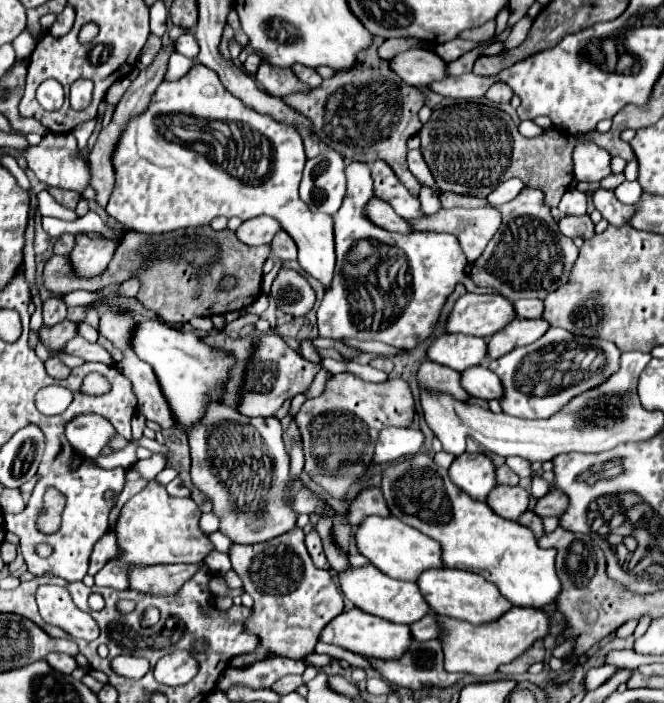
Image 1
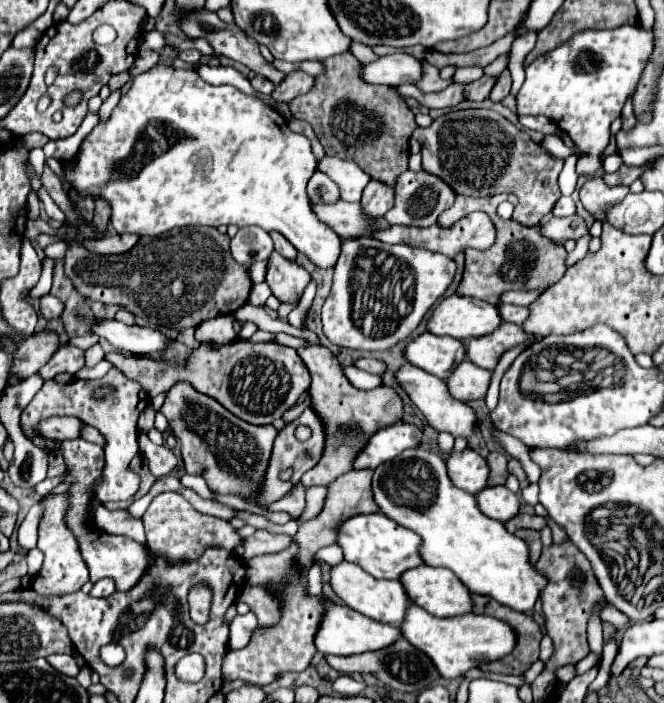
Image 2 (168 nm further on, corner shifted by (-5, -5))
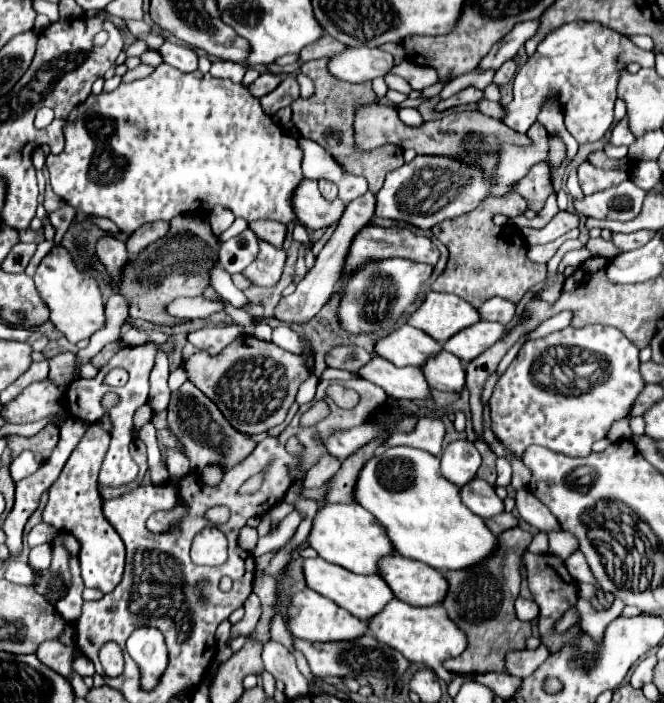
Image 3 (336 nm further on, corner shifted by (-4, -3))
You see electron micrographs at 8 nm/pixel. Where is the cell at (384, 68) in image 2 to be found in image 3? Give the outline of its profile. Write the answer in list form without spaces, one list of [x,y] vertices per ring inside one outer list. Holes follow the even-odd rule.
[[[347,48],[327,62],[331,76],[345,82],[367,82],[385,76],[393,68],[393,56],[379,48]]]

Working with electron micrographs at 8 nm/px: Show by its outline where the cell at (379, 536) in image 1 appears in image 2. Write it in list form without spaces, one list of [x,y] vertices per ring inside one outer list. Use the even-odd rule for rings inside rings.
[[[382,512],[376,514],[360,514],[350,518],[348,522],[344,522],[344,526],[340,526],[340,534],[336,540],[342,550],[344,550],[344,558],[352,564],[358,564],[360,568],[364,568],[368,574],[372,574],[374,578],[388,578],[388,580],[400,580],[400,576],[416,566],[422,566],[424,560],[420,556],[420,538],[418,534],[414,534],[412,530],[392,522],[388,516],[384,516]]]

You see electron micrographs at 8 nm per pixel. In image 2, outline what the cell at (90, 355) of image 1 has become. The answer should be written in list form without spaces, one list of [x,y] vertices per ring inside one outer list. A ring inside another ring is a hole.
[[[68,344],[68,346],[60,346],[58,352],[50,358],[50,362],[40,368],[40,376],[48,380],[54,378],[58,372],[76,374],[82,366],[84,366],[84,350]]]

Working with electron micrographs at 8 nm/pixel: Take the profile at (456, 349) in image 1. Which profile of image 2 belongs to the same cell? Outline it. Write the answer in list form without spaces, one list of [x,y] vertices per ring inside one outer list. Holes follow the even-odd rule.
[[[424,332],[422,336],[418,336],[416,340],[412,340],[408,344],[406,358],[410,364],[414,364],[442,380],[448,380],[448,376],[464,360],[468,360],[468,350],[462,340]]]

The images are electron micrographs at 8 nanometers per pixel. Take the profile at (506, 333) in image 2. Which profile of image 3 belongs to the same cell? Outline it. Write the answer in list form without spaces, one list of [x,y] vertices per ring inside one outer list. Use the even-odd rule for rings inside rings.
[[[477,322],[477,324],[471,324],[469,328],[463,328],[455,336],[451,336],[443,344],[443,350],[455,354],[463,364],[469,364],[475,356],[491,348],[491,344],[495,344],[503,336],[503,330],[505,328],[501,324]]]

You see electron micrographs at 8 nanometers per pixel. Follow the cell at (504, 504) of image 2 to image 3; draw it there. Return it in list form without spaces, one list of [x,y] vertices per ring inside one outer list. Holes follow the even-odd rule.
[[[473,478],[465,486],[461,486],[459,496],[461,502],[481,518],[491,518],[503,512],[503,502],[497,498],[495,488],[481,478]]]

